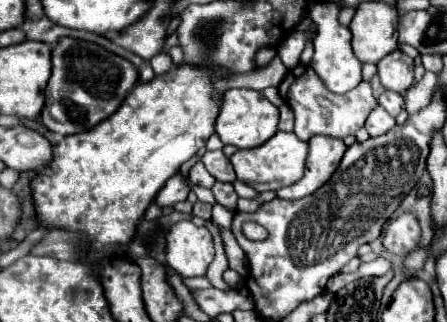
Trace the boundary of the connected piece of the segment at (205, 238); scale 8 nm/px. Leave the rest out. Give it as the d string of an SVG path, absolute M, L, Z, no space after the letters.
M190 220L170 224L166 232L166 264L180 276L204 276L214 258L212 234Z

